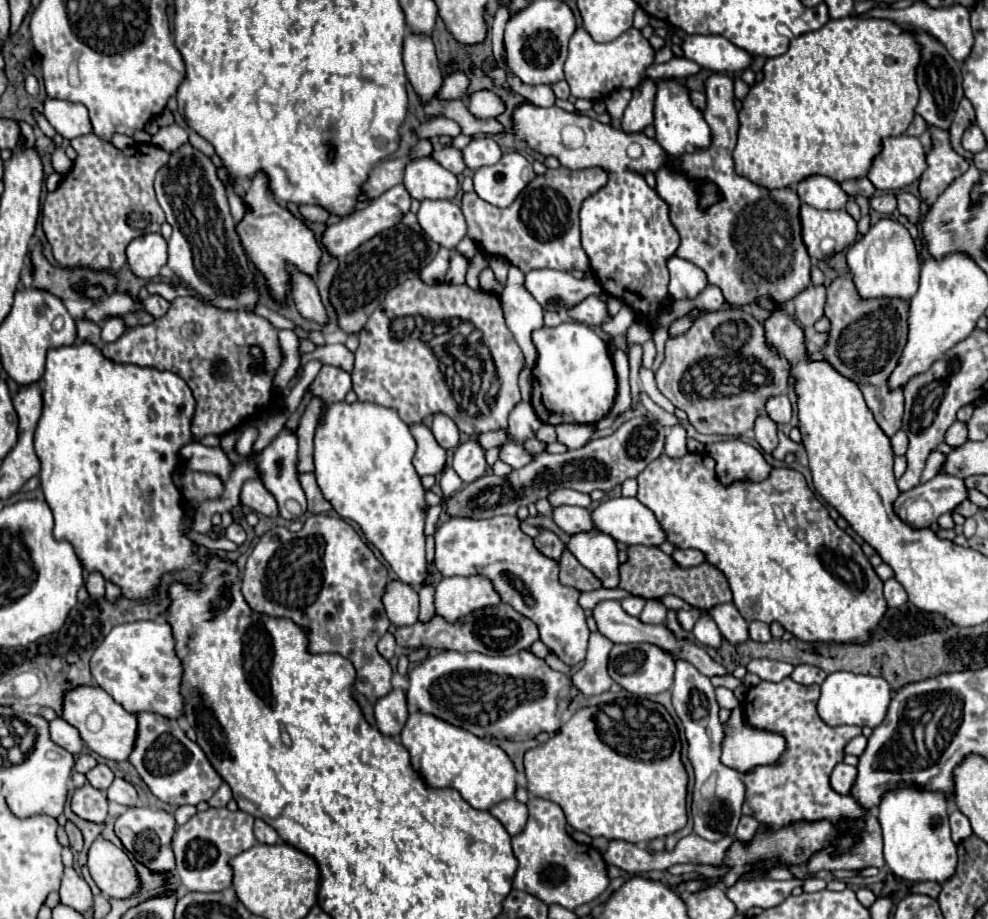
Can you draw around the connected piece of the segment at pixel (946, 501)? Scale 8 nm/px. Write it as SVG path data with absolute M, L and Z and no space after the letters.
M937 474L927 484L919 484L917 488L913 488L909 492L901 492L901 496L895 502L895 512L899 514L901 520L907 520L909 504L915 500L927 500L937 518L945 512L953 512L955 506L959 506L967 498L969 498L967 486L961 478Z

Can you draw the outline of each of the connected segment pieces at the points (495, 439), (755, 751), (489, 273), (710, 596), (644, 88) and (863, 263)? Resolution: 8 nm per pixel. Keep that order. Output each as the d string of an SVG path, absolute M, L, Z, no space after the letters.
M498 430L495 432L488 432L481 434L478 437L478 443L488 450L492 447L499 446L507 441L507 430Z
M741 706L731 710L729 720L723 724L723 732L725 732L725 738L721 742L721 762L725 762L725 766L741 774L747 774L757 766L775 766L787 750L787 742L781 734L769 732L769 730L757 730L755 726L749 726L749 720L745 718L745 712L741 710Z
M485 268L481 274L479 274L479 284L485 292L495 292L495 294L501 294L501 282L495 278L493 270L491 268Z
M631 546L627 554L629 554L629 560L619 566L619 572L621 572L619 588L631 592L633 596L641 596L649 600L649 598L661 598L665 594L675 594L683 598L687 604L703 610L709 610L723 602L731 602L731 590L729 590L727 578L707 562L693 568L679 568L671 560L670 555L665 554L658 547L649 546Z
M645 80L633 90L633 98L625 108L621 128L631 132L643 132L647 126L653 124L653 100L655 100L655 82Z
M881 218L877 224L873 224L869 228L869 232L849 248L847 264L853 272L857 292L863 298L889 296L889 298L909 300L917 292L919 260L917 260L913 238L899 220Z

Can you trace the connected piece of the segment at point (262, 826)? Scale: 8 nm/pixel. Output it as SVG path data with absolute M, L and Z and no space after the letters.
M255 820L255 838L261 842L261 844L277 844L279 842L279 836L277 836L277 832L269 826L269 824L265 824L263 820Z

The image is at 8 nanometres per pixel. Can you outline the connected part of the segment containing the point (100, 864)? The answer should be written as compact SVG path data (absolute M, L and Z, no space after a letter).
M95 840L91 844L87 868L101 892L111 898L129 898L137 890L133 862L109 840Z

